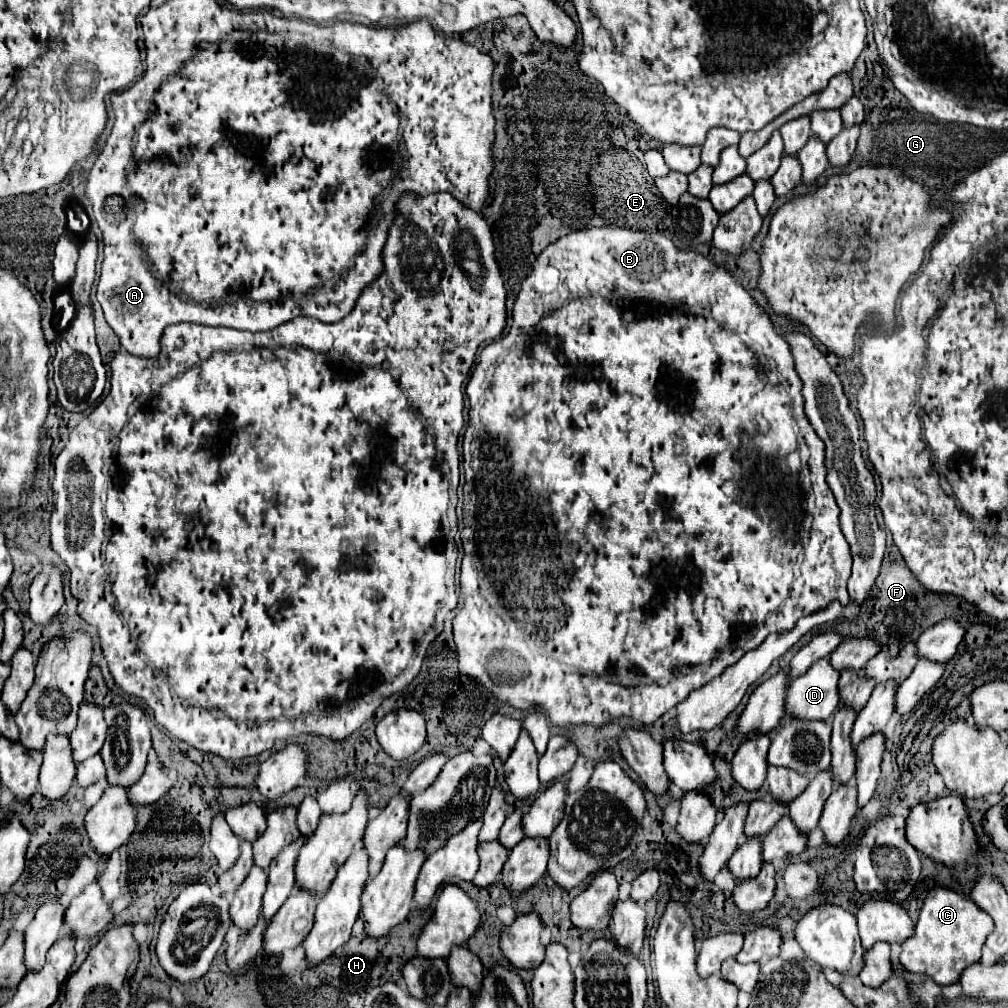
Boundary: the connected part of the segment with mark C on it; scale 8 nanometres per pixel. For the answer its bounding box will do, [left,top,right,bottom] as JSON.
[899,887,991,985]

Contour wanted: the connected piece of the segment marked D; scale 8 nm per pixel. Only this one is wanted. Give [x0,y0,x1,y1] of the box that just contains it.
[787,657,839,719]

